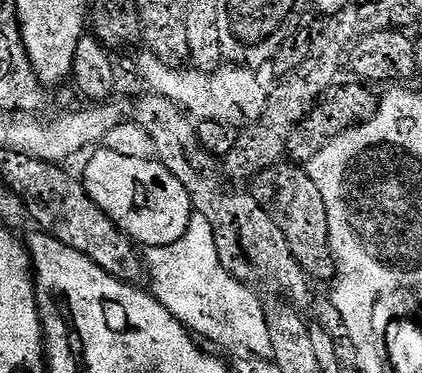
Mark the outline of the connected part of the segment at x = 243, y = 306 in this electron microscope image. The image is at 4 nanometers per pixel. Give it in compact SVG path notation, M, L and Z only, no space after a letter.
M194 213L187 225L187 233L183 233L179 241L148 248L144 252L143 262L147 268L148 282L153 282L151 294L194 336L202 340L210 339L213 345L223 349L223 325L229 325L223 323L223 311L231 311L235 321L267 317L267 311L247 284L240 283L241 279L232 272L225 275L218 266L210 227L206 217Z

